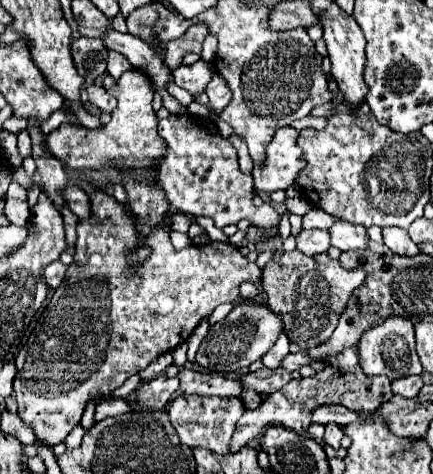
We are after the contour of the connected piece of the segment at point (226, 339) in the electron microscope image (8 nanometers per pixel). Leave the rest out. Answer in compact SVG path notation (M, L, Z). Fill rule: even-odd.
M239 303L223 321L211 325L197 351L197 363L207 371L219 373L247 369L253 361L259 361L271 345L275 345L275 339L283 333L283 327L283 317L275 315L275 311L271 311L265 303Z

